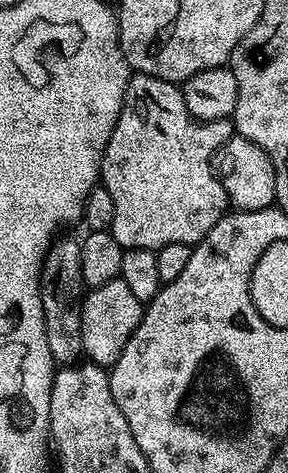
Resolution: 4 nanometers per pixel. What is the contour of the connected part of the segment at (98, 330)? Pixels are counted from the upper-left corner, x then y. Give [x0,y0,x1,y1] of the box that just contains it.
[81,280,144,367]

